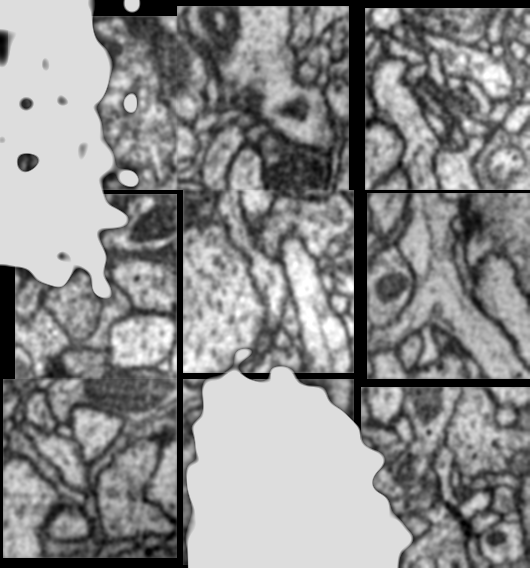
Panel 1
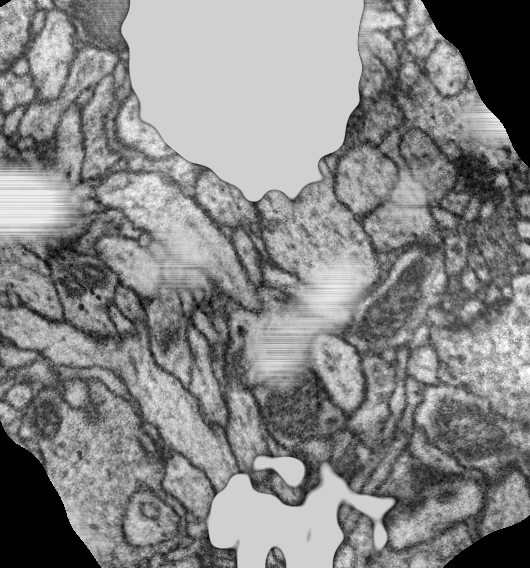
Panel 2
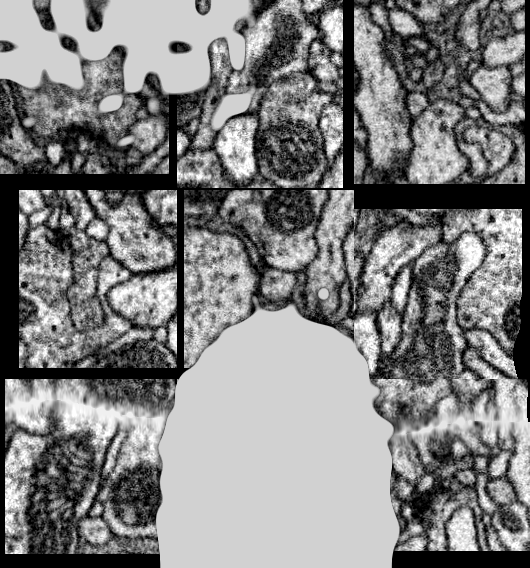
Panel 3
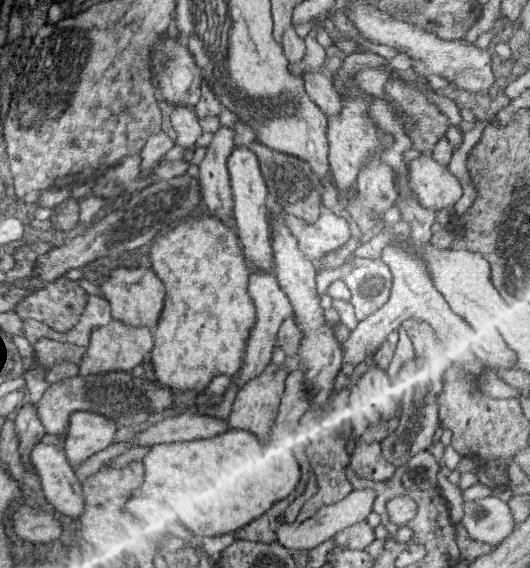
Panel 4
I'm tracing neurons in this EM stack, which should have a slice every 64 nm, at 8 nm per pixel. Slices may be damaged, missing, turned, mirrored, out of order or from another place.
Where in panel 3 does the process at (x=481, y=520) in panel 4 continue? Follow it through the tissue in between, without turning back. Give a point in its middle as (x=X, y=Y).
(x=516, y=533)

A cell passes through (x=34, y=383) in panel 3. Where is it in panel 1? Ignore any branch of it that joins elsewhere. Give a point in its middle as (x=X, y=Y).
(x=37, y=413)

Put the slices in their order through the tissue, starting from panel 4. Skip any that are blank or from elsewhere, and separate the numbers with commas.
4, 1, 2, 3

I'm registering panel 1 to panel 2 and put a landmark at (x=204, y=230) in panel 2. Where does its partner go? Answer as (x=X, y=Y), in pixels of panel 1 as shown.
(x=314, y=338)

